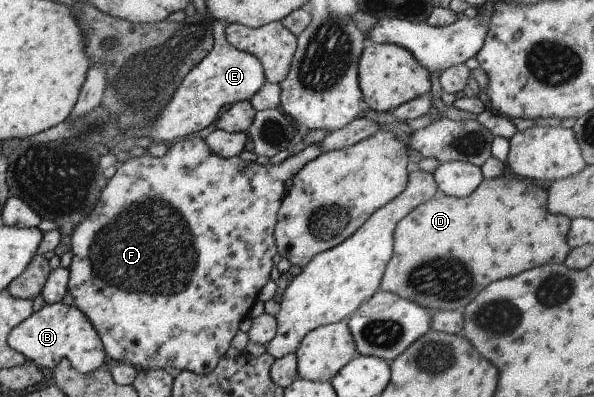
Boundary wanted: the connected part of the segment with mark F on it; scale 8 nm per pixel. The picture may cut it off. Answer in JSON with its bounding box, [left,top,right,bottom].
[68,137,324,375]

